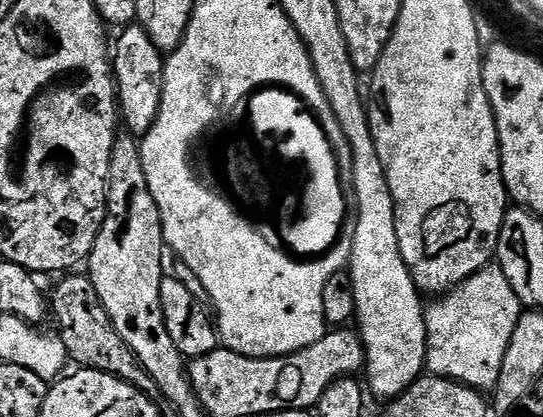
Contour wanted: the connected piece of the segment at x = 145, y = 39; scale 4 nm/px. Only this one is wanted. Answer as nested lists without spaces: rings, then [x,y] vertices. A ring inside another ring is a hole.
[[[134,22],[129,25],[128,28],[122,28],[120,31],[116,33],[117,35],[117,44],[115,40],[115,47],[111,52],[111,59],[113,61],[113,75],[117,82],[117,102],[119,105],[119,120],[122,125],[125,124],[127,127],[128,135],[135,136],[138,138],[144,138],[145,135],[151,130],[151,126],[155,126],[155,118],[159,118],[159,110],[161,109],[161,103],[163,102],[163,78],[165,77],[165,61],[166,57],[162,54],[162,52],[157,49],[155,46],[155,42],[151,40],[151,34],[147,34],[147,30],[142,28],[140,24]]]

